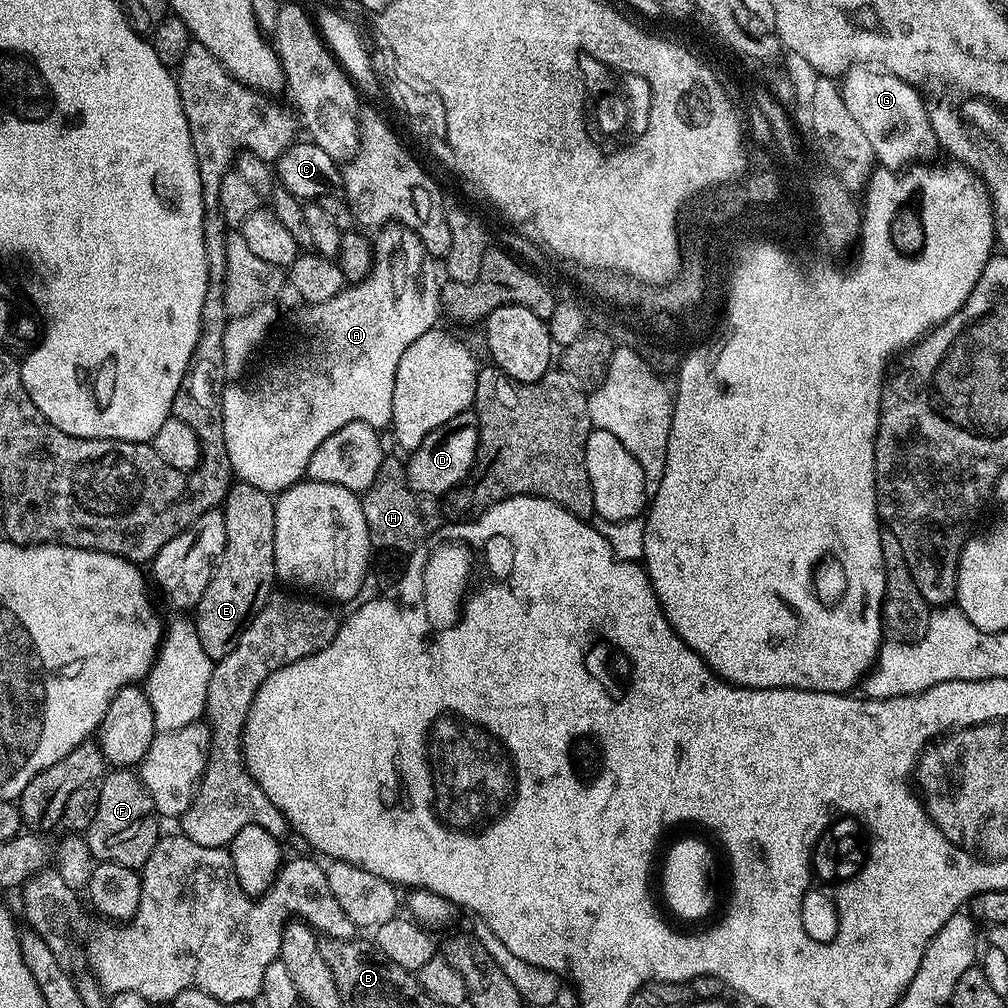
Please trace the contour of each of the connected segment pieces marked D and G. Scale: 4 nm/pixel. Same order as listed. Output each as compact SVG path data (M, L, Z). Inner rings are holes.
M469 410L454 415L448 422L430 434L426 434L425 440L410 452L406 460L408 484L415 492L424 492L428 496L443 497L444 493L457 488L468 477L468 471L476 463L476 451L478 450L478 418L475 411Z
M853 66L842 77L842 91L844 101L850 109L850 115L858 121L858 127L870 138L870 146L875 163L881 168L900 170L909 163L908 160L908 123L911 120L927 121L928 108L919 96L917 85L908 84L902 78L881 70L876 66Z

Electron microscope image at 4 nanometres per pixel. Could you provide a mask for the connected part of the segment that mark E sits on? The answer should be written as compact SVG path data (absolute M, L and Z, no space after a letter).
M243 482L233 483L224 497L222 505L226 522L226 544L212 569L210 586L206 594L196 603L194 619L202 650L213 662L226 658L238 638L250 626L250 622L262 610L262 606L273 595L272 584L277 583L274 566L274 514L276 501L258 486Z

